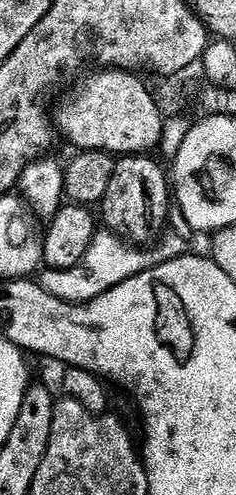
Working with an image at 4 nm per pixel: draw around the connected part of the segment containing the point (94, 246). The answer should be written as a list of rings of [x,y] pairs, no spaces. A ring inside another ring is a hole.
[[[95,232],[92,243],[80,264],[71,269],[52,269],[43,272],[40,277],[40,284],[43,289],[65,301],[75,303],[91,301],[99,297],[104,291],[124,283],[130,277],[144,272],[155,264],[156,258],[152,254],[137,253],[134,249],[137,248],[125,237],[119,237],[117,233]]]

